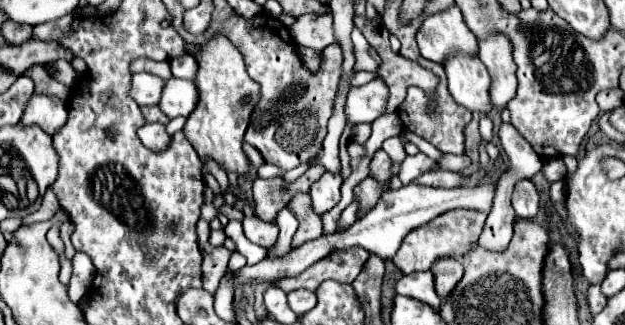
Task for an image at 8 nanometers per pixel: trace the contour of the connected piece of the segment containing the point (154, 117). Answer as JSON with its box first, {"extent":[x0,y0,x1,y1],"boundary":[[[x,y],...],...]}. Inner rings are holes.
{"extent":[141,106,169,125],"boundary":[[[143,106],[141,113],[143,113],[143,117],[145,117],[147,123],[163,123],[163,125],[169,123],[169,119],[163,113],[159,113],[158,106]]]}

